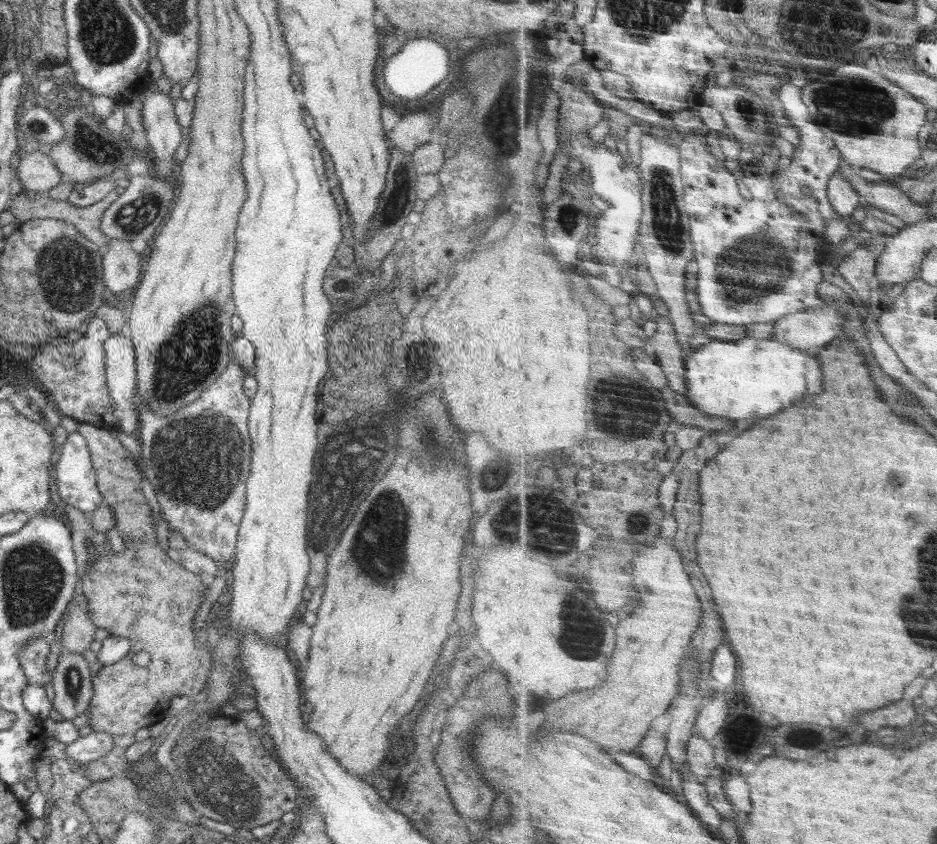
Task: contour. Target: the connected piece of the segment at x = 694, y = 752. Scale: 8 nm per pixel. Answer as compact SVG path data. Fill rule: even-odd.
M695 732L694 738L688 744L689 762L702 784L707 784L712 776L721 773L720 764L714 758L715 742L704 738L704 734Z

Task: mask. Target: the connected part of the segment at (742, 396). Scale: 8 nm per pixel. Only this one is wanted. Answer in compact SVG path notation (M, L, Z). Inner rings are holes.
M776 338L739 341L712 340L685 358L688 400L711 416L768 418L790 408L804 396L824 392L824 370L814 354L808 354Z

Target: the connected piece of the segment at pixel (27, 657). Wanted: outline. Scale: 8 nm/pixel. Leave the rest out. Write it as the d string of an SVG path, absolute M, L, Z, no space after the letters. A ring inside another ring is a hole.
M40 635L24 643L18 651L20 666L30 684L45 687L52 682L52 673L46 667L46 659L50 653L49 643L47 637Z

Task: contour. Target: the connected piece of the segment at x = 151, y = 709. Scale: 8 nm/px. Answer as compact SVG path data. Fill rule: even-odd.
M80 422L80 425L77 428L77 431L84 436L86 439L90 455L91 455L91 464L93 470L95 471L97 477L97 488L99 494L108 501L108 507L112 509L112 513L114 513L115 520L117 521L116 529L122 537L124 541L124 550L120 552L114 552L111 549L107 548L104 551L100 552L100 558L96 558L96 562L94 564L86 564L86 573L85 575L80 577L80 585L79 592L84 593L84 595L88 599L88 615L90 615L90 619L92 619L92 623L97 626L97 628L104 628L104 630L108 630L110 635L116 635L122 638L126 638L129 640L131 647L128 651L128 654L118 660L118 662L114 662L114 664L108 664L108 666L103 666L96 674L92 675L92 688L94 689L93 697L90 699L89 710L90 710L90 725L92 725L92 732L94 731L106 731L110 733L115 741L115 746L110 750L110 752L102 756L100 760L94 760L94 762L86 762L84 763L84 773L81 775L83 778L92 779L92 782L100 782L104 780L111 779L112 777L119 775L121 776L126 770L126 764L128 764L128 759L126 759L126 749L132 744L135 743L135 733L140 730L140 728L152 726L152 724L156 724L159 720L166 714L166 709L168 709L169 701L171 701L175 696L188 696L191 699L195 700L200 697L204 688L206 688L206 684L208 682L208 675L210 675L210 671L212 670L211 657L210 657L210 645L205 644L205 647L200 646L200 644L196 643L196 633L192 624L194 624L194 616L196 616L196 612L200 608L201 604L204 604L204 601L208 595L207 588L208 582L201 577L200 575L194 574L182 568L179 564L172 562L170 556L168 556L166 550L164 551L158 541L156 540L155 533L155 525L153 524L152 519L152 511L150 506L147 504L146 498L143 496L143 491L141 490L141 481L142 475L137 470L137 460L132 456L130 451L126 449L122 445L122 443L112 437L110 434L110 430L98 427L96 425L91 425L90 423ZM145 650L149 652L151 655L151 664L147 667L140 667L135 664L132 660L132 657L135 653Z

